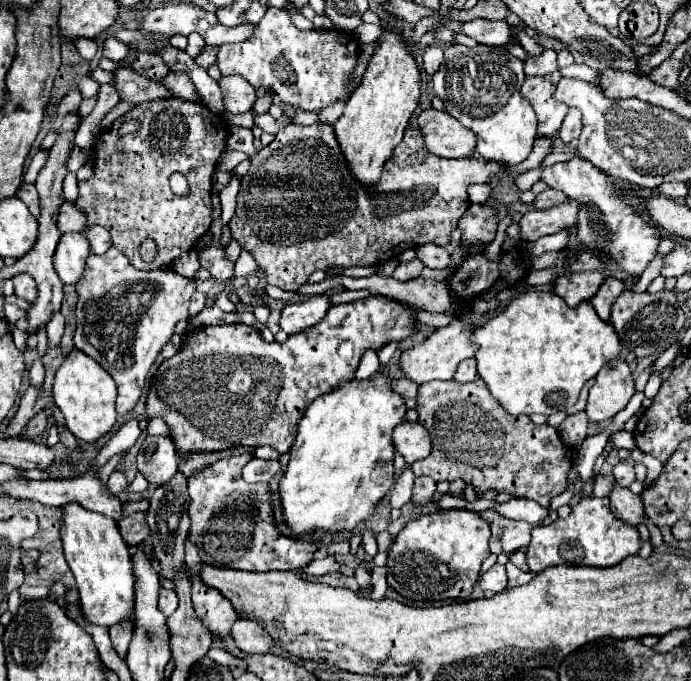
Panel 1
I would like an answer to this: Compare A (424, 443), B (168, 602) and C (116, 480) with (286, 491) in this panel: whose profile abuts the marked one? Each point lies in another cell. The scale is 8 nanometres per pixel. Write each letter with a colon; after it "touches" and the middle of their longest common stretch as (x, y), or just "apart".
A: touches (392, 432)
B: apart
C: apart

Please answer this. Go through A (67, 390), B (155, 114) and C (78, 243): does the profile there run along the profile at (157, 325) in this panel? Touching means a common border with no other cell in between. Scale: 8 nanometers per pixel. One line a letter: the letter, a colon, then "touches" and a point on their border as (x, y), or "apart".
A: touches (107, 372)
B: touches (130, 262)
C: touches (83, 269)

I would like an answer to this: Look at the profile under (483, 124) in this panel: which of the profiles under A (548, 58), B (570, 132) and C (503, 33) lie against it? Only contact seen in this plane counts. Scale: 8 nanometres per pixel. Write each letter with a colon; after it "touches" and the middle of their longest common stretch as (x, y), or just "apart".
A: touches (523, 70)
B: apart
C: touches (490, 45)

